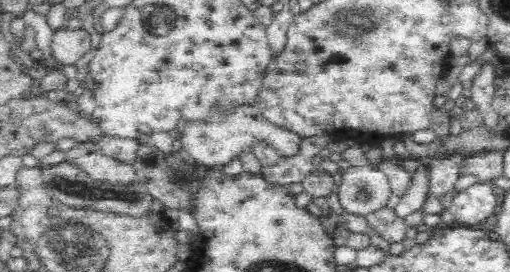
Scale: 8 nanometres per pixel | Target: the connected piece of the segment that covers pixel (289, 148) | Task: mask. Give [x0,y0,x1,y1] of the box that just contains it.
[180,98,305,170]

